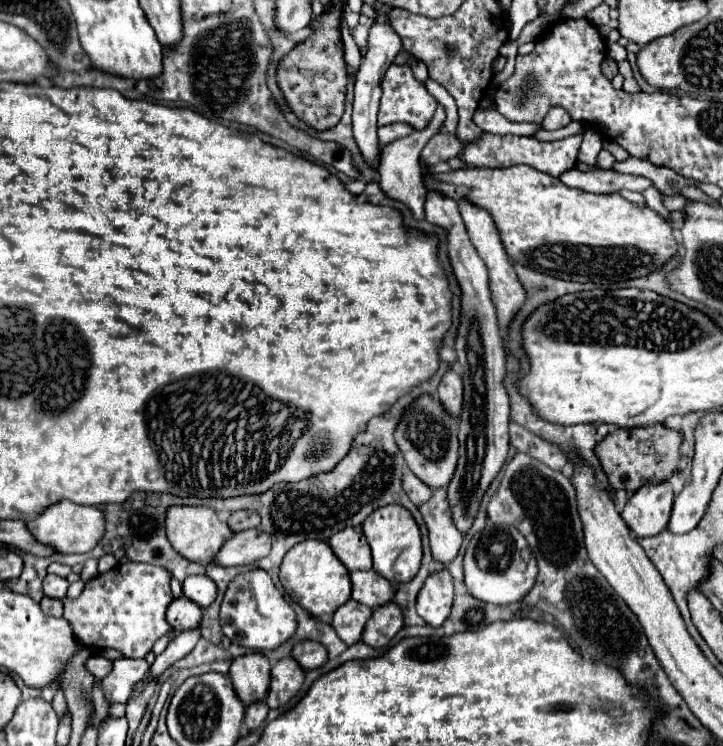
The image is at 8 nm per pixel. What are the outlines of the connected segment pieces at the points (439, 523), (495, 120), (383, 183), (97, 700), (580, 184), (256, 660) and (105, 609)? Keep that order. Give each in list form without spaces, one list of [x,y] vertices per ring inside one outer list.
[[[434,490],[434,498],[420,506],[424,524],[428,528],[430,538],[430,550],[436,562],[442,562],[444,566],[450,564],[462,546],[462,534],[454,528],[450,516],[448,516],[448,500],[446,490]]]
[[[490,104],[486,110],[476,110],[474,122],[490,134],[518,134],[518,136],[534,136],[542,130],[540,124],[534,122],[510,122],[496,110],[494,104]]]
[[[438,104],[438,110],[436,110],[432,122],[426,128],[420,131],[414,130],[410,136],[394,140],[392,144],[382,146],[382,150],[380,150],[380,162],[378,162],[380,188],[386,192],[386,196],[404,202],[412,210],[414,218],[424,218],[424,200],[426,200],[426,186],[424,186],[422,168],[420,168],[420,152],[428,144],[428,140],[440,132],[444,120],[446,120],[444,108]]]
[[[94,684],[94,690],[92,690],[92,696],[94,696],[94,708],[95,708],[95,717],[93,719],[93,727],[98,728],[102,723],[105,716],[108,714],[110,704],[104,700],[102,696],[102,690],[98,684]]]
[[[578,168],[566,170],[560,180],[570,186],[570,188],[578,188],[584,192],[598,192],[598,194],[606,194],[606,192],[618,192],[622,188],[626,190],[634,190],[634,192],[644,192],[646,188],[652,186],[652,182],[644,176],[632,176],[632,174],[616,174],[612,170],[590,170],[590,172],[582,172]]]
[[[246,654],[232,662],[230,680],[242,704],[264,702],[270,688],[270,662],[264,654]]]
[[[122,562],[106,574],[84,584],[78,598],[64,598],[64,618],[72,624],[82,646],[114,648],[128,658],[146,658],[158,638],[172,632],[166,622],[166,608],[174,600],[170,592],[172,574],[154,564]]]

